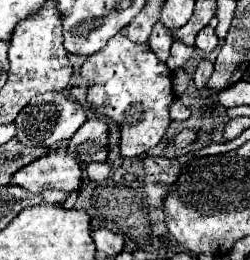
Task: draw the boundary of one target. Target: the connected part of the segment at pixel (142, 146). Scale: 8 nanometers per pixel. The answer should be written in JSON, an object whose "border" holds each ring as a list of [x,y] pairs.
{"border":[[[117,34],[103,50],[87,58],[87,62],[81,66],[81,78],[89,80],[89,108],[103,108],[103,116],[109,122],[119,124],[121,156],[143,156],[159,144],[169,126],[169,106],[173,100],[173,88],[171,70],[167,68],[167,64],[157,60],[149,44],[135,44],[127,36]]]}

